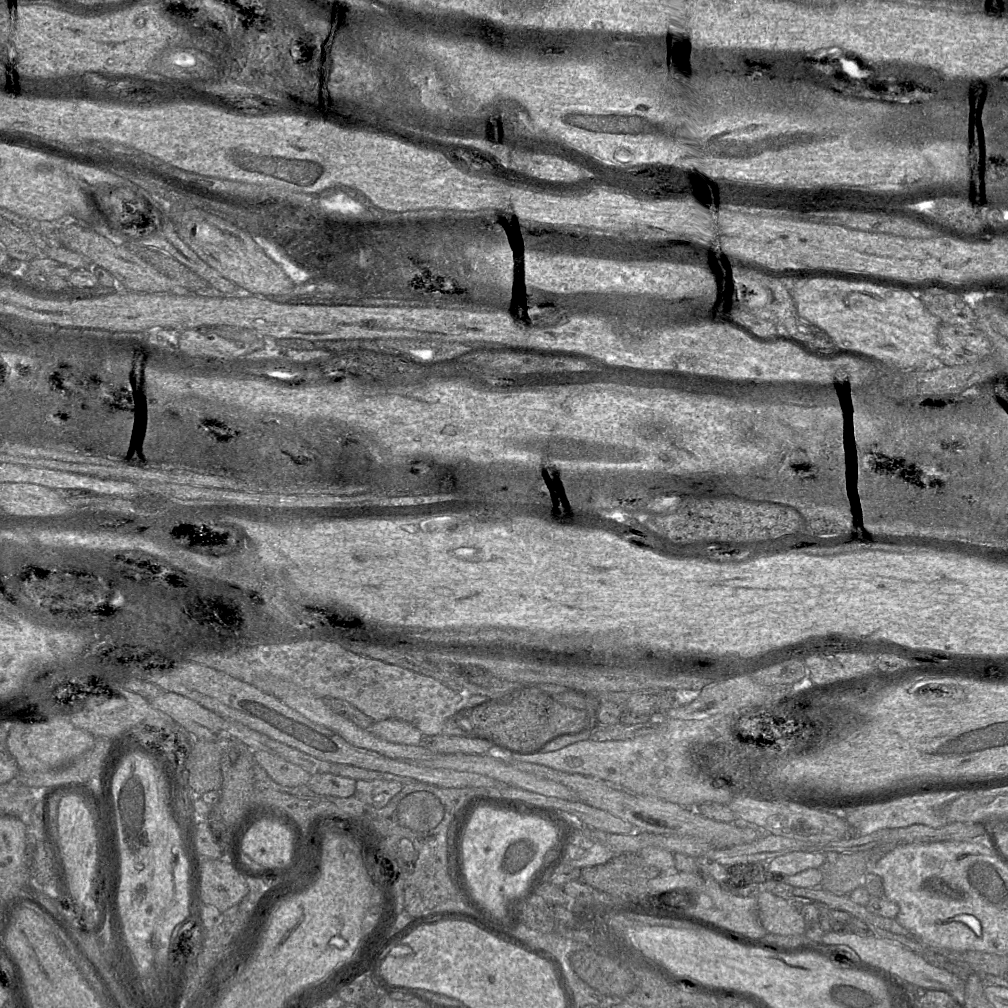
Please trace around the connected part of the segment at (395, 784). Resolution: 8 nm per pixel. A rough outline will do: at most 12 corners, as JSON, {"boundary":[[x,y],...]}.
{"boundary":[[356,780],[355,796],[384,807],[404,785],[398,781]]}

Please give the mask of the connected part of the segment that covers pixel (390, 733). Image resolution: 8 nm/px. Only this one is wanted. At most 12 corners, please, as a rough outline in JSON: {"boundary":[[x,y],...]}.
{"boundary":[[398,718],[375,721],[366,730],[389,742],[418,745],[424,737]]}

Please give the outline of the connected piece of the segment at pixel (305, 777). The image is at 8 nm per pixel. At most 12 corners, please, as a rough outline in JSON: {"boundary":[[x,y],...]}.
{"boundary":[[253,751],[278,784],[307,784],[304,768],[268,751]]}

